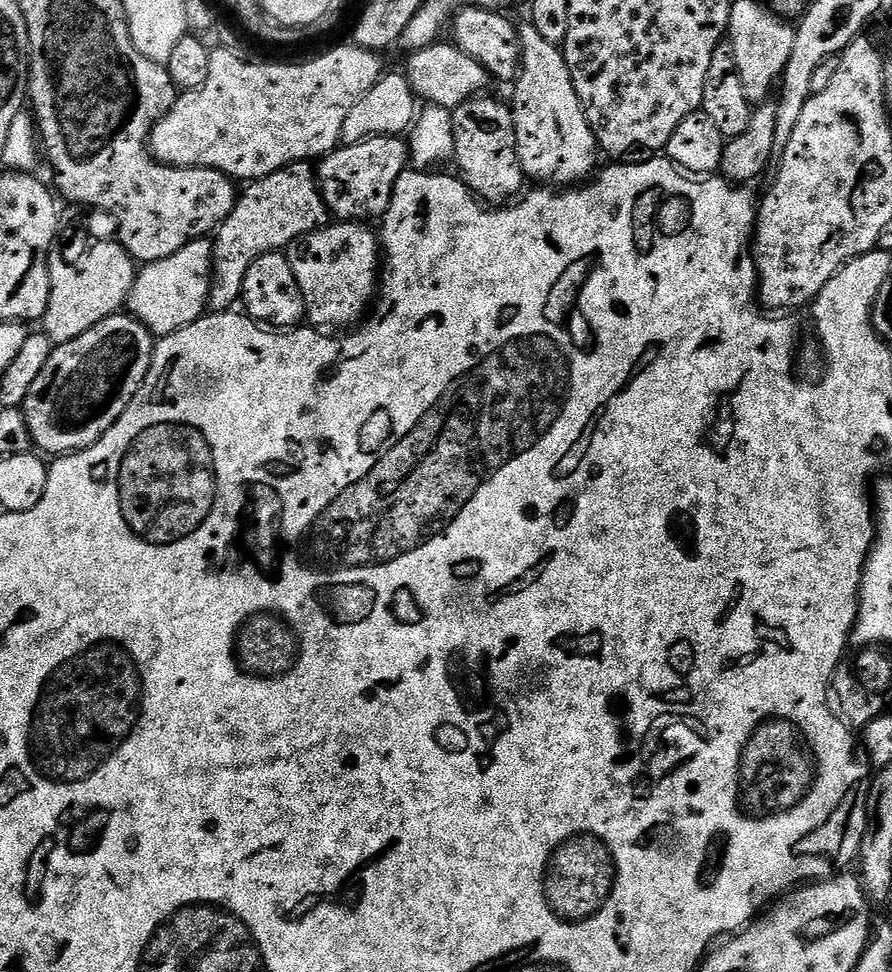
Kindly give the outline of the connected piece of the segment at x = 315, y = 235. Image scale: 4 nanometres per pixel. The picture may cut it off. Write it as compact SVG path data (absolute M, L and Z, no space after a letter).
M332 222L323 228L315 228L310 234L299 236L288 245L286 255L290 270L294 270L294 278L298 278L298 286L304 295L307 319L317 329L327 329L324 328L327 324L336 328L332 330L344 330L349 326L359 325L373 307L378 296L378 277L382 272L382 245L377 233L373 229L371 232L368 227L364 222Z

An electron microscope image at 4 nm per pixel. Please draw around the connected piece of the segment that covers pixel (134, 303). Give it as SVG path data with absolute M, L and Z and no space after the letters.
M208 238L195 240L170 254L170 258L150 262L137 271L126 308L135 320L147 326L153 337L174 334L205 315L212 289L212 245Z

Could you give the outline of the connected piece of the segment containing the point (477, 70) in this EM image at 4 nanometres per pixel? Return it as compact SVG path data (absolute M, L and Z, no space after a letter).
M437 42L425 48L418 48L409 56L412 57L408 60L406 75L412 91L425 105L433 108L456 108L473 96L481 95L487 89L484 87L490 84L489 74L481 64L474 62L474 58L461 52L451 42Z

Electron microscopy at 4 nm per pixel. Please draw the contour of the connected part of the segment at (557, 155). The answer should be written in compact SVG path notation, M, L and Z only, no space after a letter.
M530 22L521 23L518 33L520 74L514 81L510 99L518 162L525 177L529 181L536 180L532 182L537 185L579 185L597 171L598 145L590 130L590 122L586 122L582 102L578 102L574 82L570 82L570 66L566 66L563 51L546 42Z

